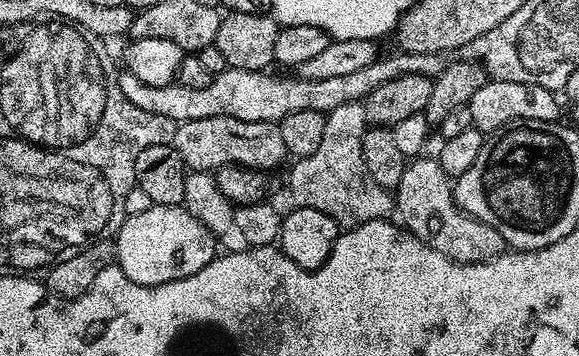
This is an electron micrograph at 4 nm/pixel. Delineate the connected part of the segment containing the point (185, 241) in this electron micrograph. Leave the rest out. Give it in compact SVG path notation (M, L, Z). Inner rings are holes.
M153 205L142 215L123 218L123 226L113 238L117 268L142 285L160 285L185 279L217 256L216 238L200 221L182 207Z

